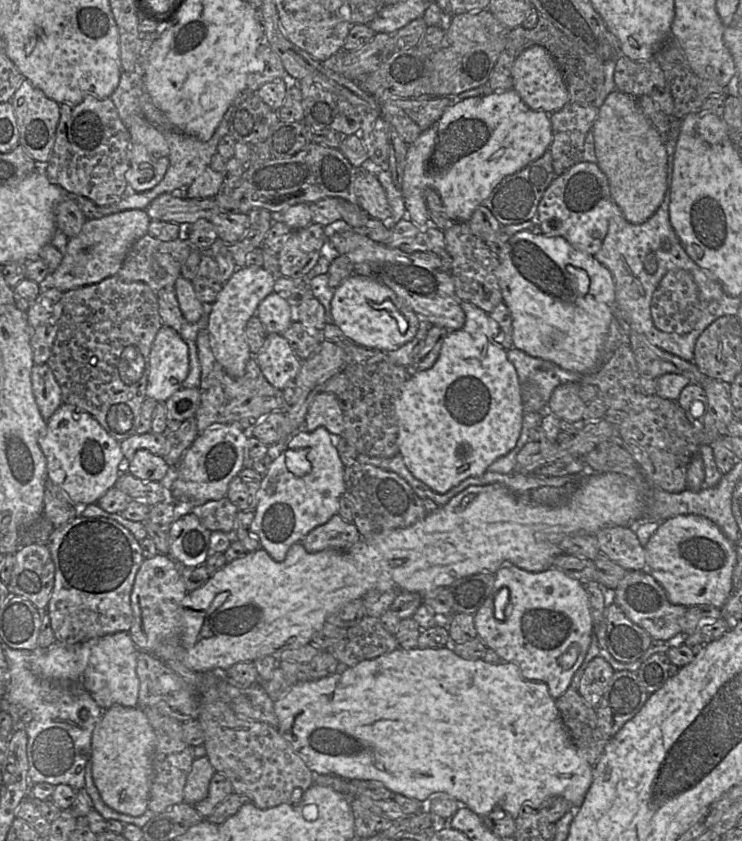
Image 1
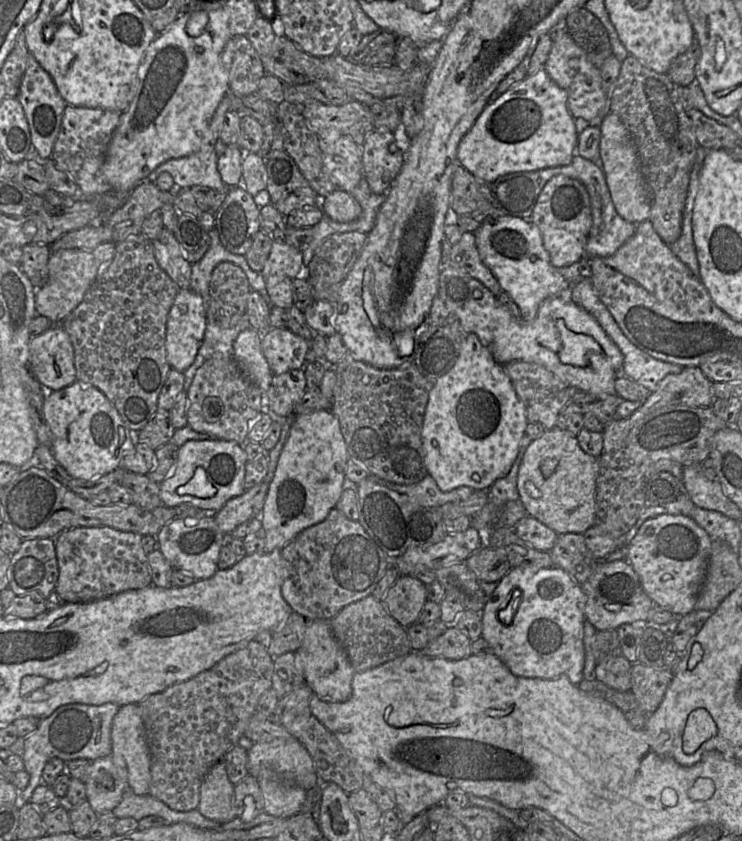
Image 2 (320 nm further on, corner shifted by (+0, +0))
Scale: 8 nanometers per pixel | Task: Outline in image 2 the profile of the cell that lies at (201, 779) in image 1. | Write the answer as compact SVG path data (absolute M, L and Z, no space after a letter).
M222 759L212 765L202 781L197 810L205 818L218 823L236 817L234 785L227 776Z

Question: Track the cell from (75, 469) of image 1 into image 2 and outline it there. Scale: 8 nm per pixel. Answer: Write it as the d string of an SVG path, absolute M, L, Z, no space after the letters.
M75 381L68 387L53 391L46 389L44 415L52 433L51 450L59 464L74 478L90 480L101 477L122 466L122 459L138 444L138 432L127 427L117 409L98 388Z

